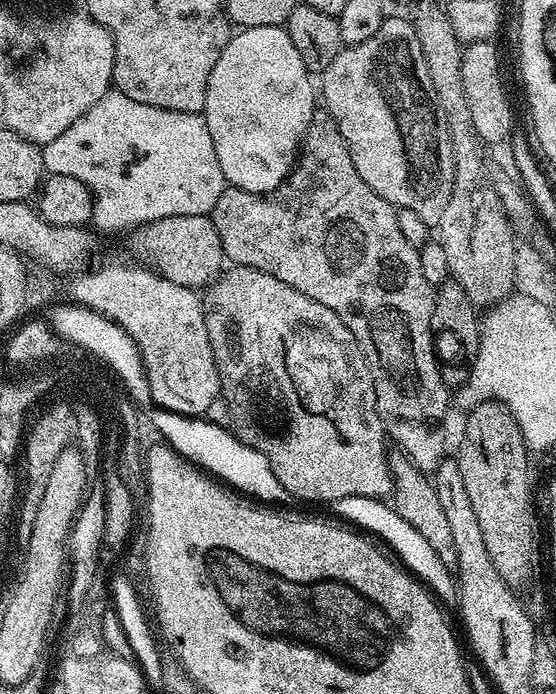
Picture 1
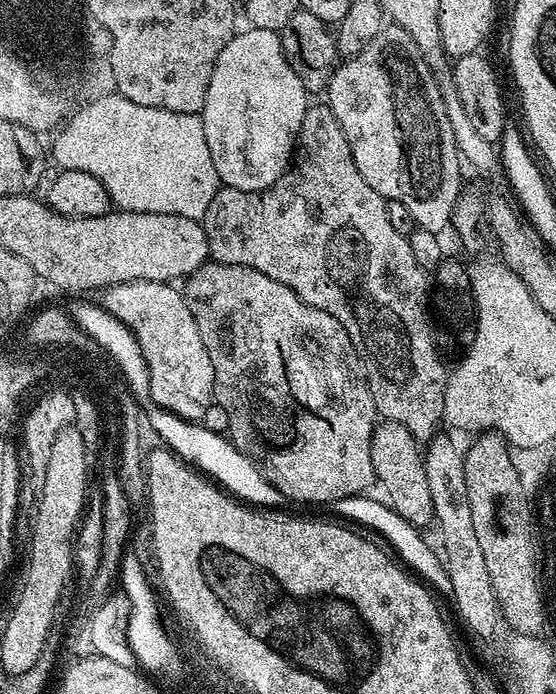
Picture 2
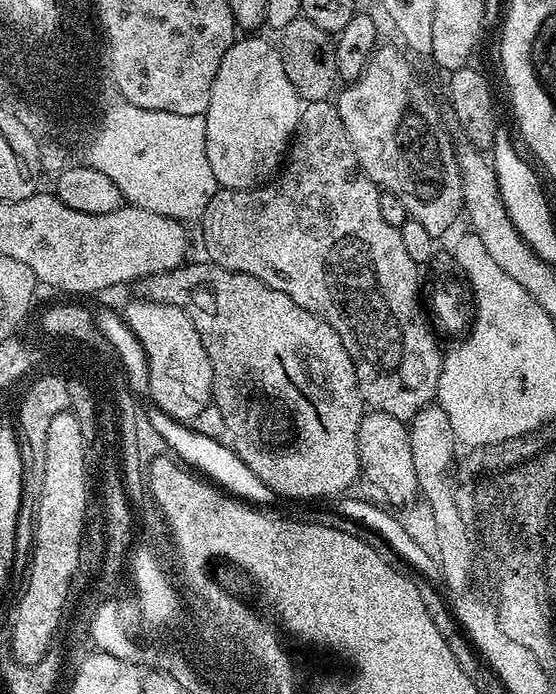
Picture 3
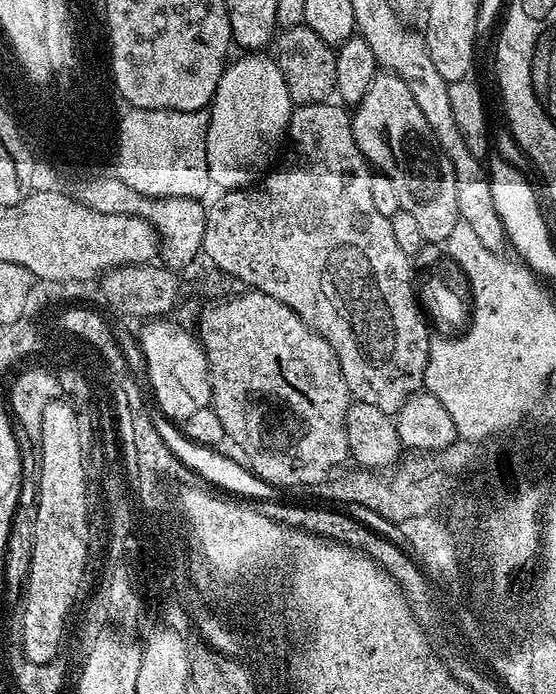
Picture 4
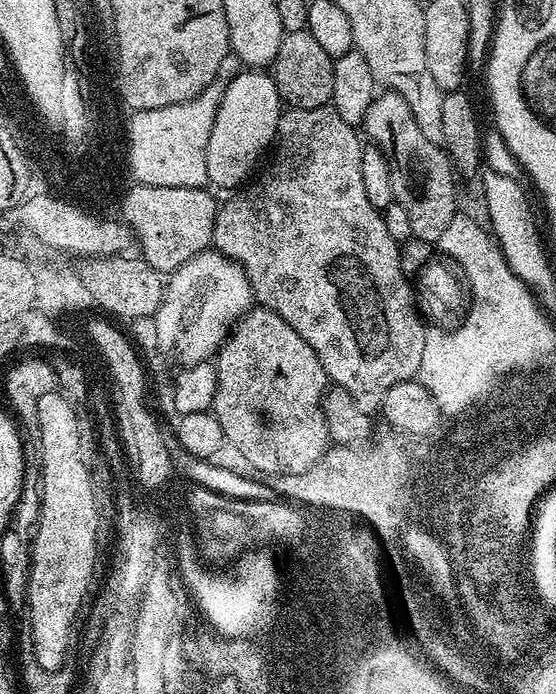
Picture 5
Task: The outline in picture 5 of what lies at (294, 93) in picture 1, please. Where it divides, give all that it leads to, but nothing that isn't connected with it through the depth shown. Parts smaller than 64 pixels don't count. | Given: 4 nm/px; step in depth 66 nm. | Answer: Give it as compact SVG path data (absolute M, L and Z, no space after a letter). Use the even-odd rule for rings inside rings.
M240 71L244 72L238 73L224 88L214 126L210 130L210 142L206 146L208 184L217 184L220 188L228 188L227 190L239 189L257 171L256 163L260 159L263 161L273 147L282 111L276 82L267 71Z

